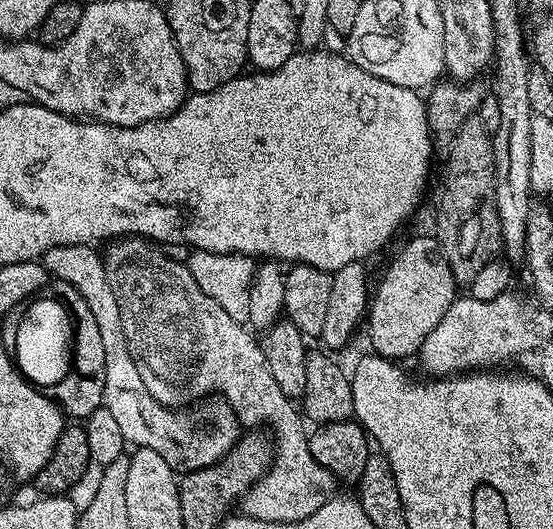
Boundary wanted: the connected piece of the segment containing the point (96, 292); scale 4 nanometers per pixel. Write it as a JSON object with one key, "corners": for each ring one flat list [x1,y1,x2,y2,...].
{"corners":[[56,244,51,250,47,250,43,257,43,263,45,265,46,273,50,277,67,282,71,286,75,286,75,290,79,290,79,294,83,294,83,302,87,302,87,306,91,306,91,314,95,314,95,322,99,322,99,334,103,334,103,362,105,363,105,399,103,406,107,410,111,410,111,414,115,417,115,423,118,424,119,430,123,430,123,438,130,445,136,446,137,448,146,448,147,450,155,450,155,454,163,454,163,458,173,467,178,473,184,474,187,472,194,472,200,468,212,468,213,465,218,464,221,459,227,455,232,448,235,447,237,441,241,439,243,435,243,425,238,420,233,408,228,404,224,398,209,398,204,402,196,405,197,412,181,412,185,410,174,410,171,408,164,407,155,398,151,398,151,394,147,390,147,386,143,386,143,378,139,378,139,370,135,370,135,362,131,358,131,354,127,350,127,342,125,341,125,335,123,334,123,322,119,318,119,302,115,302,115,290,111,290,111,282,107,278,107,270,105,269,105,262,102,253,96,252,96,247,88,244]]}

